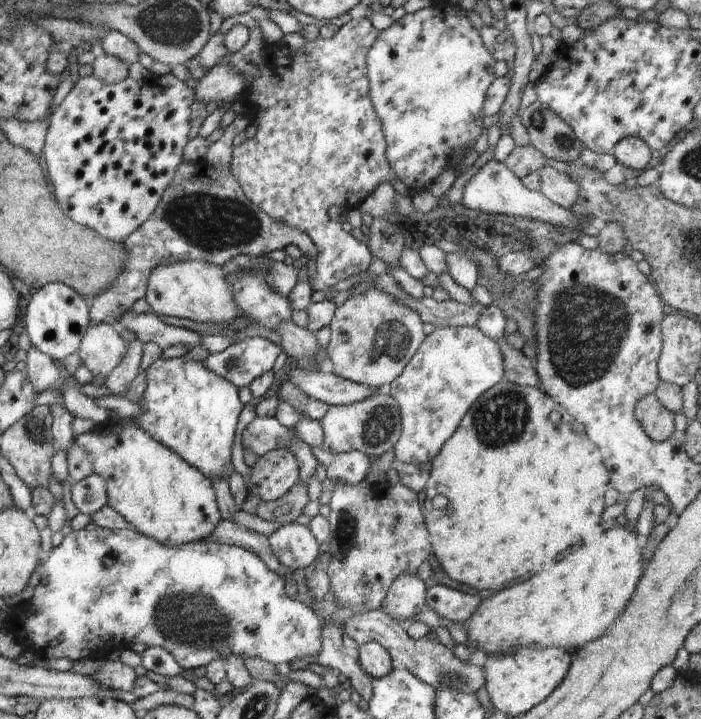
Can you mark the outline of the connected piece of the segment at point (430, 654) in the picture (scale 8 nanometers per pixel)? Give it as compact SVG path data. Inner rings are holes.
M383 611L352 614L342 624L342 628L343 632L356 641L358 645L367 644L368 642L382 644L388 650L391 661L398 662L402 668L406 668L408 672L412 672L416 678L430 684L435 690L438 690L444 684L444 686L450 686L452 690L457 692L475 694L485 684L483 668L478 668L471 662L459 660L450 649L438 641L428 640L425 637L419 640L410 638L406 632L406 626L392 620Z

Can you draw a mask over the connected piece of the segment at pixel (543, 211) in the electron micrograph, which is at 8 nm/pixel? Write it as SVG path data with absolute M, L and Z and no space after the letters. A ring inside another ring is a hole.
M495 159L482 166L470 178L464 186L463 194L462 203L472 210L530 218L530 220L538 220L538 222L544 222L544 224L550 224L550 226L570 228L570 230L576 230L580 226L579 216L572 214L569 209L556 206L539 191L528 190L521 180L504 166L503 162L498 162Z

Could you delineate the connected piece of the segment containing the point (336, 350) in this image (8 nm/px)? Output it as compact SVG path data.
M370 286L364 294L352 296L334 312L329 326L330 344L326 348L328 371L352 382L381 389L383 385L395 382L416 355L425 338L423 324L418 312L414 312L410 306L392 298L386 294L386 290Z

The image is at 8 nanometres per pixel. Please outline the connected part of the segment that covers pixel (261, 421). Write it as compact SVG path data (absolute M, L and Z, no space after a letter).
M256 416L242 434L242 446L258 456L280 448L290 449L290 429L282 426L275 417Z

